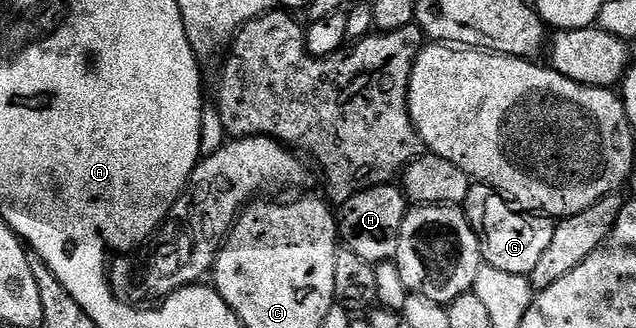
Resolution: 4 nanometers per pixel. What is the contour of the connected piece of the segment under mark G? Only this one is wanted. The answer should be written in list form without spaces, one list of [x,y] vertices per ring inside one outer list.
[[[471,183],[466,195],[464,211],[476,238],[482,244],[483,261],[496,270],[508,270],[508,274],[529,277],[530,272],[536,270],[536,262],[540,262],[544,250],[548,250],[549,244],[552,243],[555,221],[551,217],[545,214],[527,214],[525,211],[519,210],[507,197],[488,184]]]

